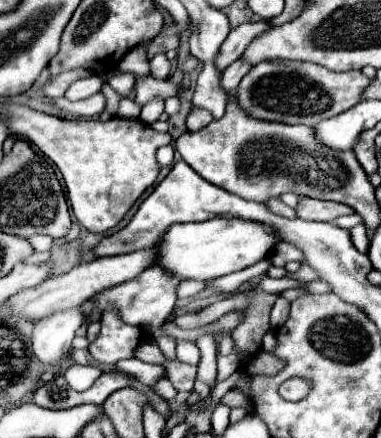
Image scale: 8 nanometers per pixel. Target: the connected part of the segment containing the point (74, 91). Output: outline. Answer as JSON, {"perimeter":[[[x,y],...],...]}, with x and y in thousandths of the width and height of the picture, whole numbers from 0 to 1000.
{"perimeter":[[[249,171],[228,176],[228,180],[207,180],[207,185],[181,194],[171,221],[181,231],[207,231],[207,226],[223,226],[223,221],[239,221],[244,212],[255,212],[265,203],[265,194],[270,194],[270,185],[260,176],[249,176]]]}

